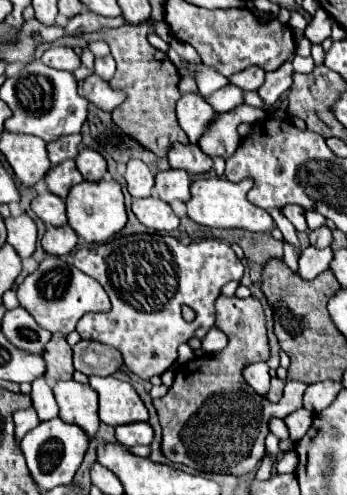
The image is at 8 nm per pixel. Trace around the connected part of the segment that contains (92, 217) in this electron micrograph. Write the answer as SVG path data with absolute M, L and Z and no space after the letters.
M114 179L112 181L98 181L98 183L82 181L80 185L72 187L66 197L66 215L68 215L68 225L86 243L90 243L90 245L108 243L116 233L120 233L126 227L126 221L128 221L120 183Z

